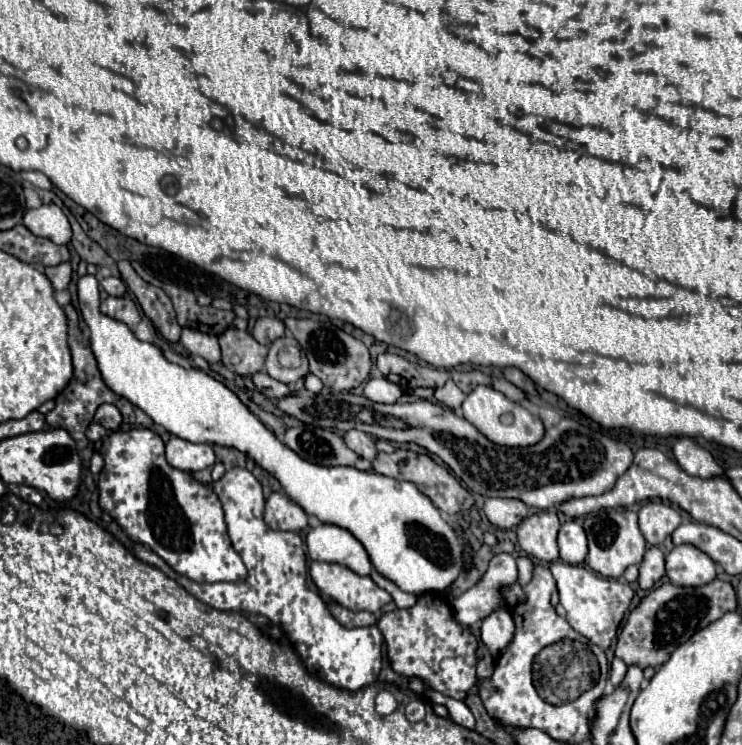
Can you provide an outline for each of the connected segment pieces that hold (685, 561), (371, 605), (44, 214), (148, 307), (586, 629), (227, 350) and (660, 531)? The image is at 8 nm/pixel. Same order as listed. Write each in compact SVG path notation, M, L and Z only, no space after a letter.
M692 544L674 546L666 558L666 576L676 586L704 586L716 578L716 562Z
M312 562L310 576L322 594L348 610L378 614L384 604L392 602L392 596L376 586L370 576L360 576L342 564Z
M42 204L36 210L24 214L24 226L42 238L48 238L56 244L68 244L72 238L72 228L66 214L56 204Z
M128 260L118 262L118 270L122 274L122 280L128 284L128 288L136 294L140 308L144 310L144 314L152 320L152 324L156 326L156 330L170 340L172 344L180 342L180 324L176 322L176 312L174 306L170 302L170 298L164 294L162 288L156 288L148 282L144 282L134 268L130 266Z
M552 562L550 572L558 584L560 604L566 608L566 620L570 626L606 650L616 638L622 618L634 598L634 590L620 580L604 578L584 566L572 566L566 562Z
M228 328L220 336L222 348L222 364L242 376L250 376L260 372L268 354L268 348L258 344L252 334L240 332L238 328Z
M648 502L638 512L640 530L650 546L660 546L682 522L680 514L660 502Z

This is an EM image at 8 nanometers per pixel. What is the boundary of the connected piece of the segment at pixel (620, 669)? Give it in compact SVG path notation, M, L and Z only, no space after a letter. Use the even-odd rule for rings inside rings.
M614 658L612 670L610 670L610 682L614 684L614 688L618 688L622 684L622 680L626 676L626 670L628 670L628 666L620 658Z

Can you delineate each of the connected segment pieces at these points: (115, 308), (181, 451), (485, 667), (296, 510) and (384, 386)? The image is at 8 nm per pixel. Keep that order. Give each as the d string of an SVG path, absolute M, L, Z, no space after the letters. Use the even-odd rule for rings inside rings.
M108 296L100 304L100 312L114 318L114 320L124 322L128 328L136 328L141 321L140 309L136 308L136 304L128 296L124 296L124 298Z
M170 436L166 442L166 460L170 466L186 472L198 472L216 462L210 444L192 444L178 436Z
M490 654L478 658L478 664L476 664L476 678L482 680L482 678L490 678L492 676L492 666L494 666L494 658Z
M272 492L268 496L264 520L272 530L302 530L308 524L306 512L284 492Z
M372 378L364 386L364 396L372 402L382 402L382 404L394 404L402 396L402 388L388 382L386 378Z

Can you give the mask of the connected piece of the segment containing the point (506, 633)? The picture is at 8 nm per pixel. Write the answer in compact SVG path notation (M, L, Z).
M500 606L498 610L494 610L490 616L482 620L480 638L490 650L490 654L498 656L500 650L504 650L504 646L508 646L508 642L512 640L512 630L514 630L512 614L508 612L508 608Z

